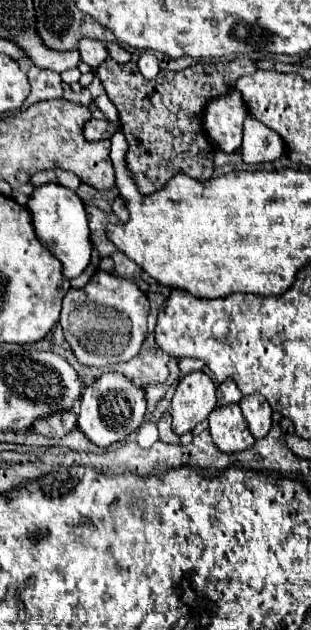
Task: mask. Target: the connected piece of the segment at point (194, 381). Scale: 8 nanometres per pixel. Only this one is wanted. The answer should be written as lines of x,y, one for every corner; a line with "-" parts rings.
192,372
184,376
176,388
176,394
172,398
172,430
182,436
184,432
192,432
200,422
208,418
208,414
216,408
216,384
212,378
204,372

